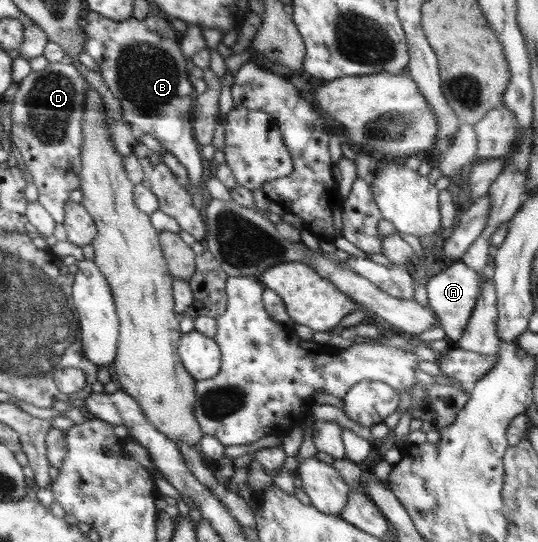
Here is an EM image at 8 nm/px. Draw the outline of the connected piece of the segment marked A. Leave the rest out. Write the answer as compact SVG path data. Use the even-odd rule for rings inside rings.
M458 261L443 272L427 279L427 282L426 294L430 301L430 309L438 316L439 326L444 329L445 336L455 343L462 336L472 317L472 311L478 301L482 278L476 274L476 270L472 270L464 262Z

